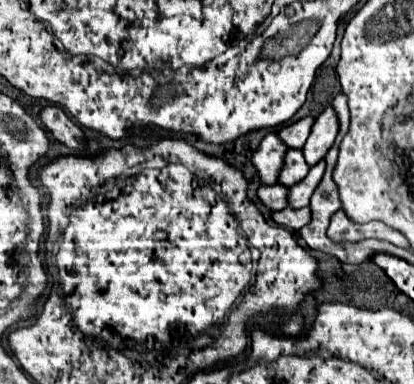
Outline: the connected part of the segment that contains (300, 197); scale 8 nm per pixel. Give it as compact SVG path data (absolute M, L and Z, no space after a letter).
M321 159L315 167L311 167L309 175L303 181L299 181L299 183L295 183L291 187L291 201L289 201L289 205L295 207L295 209L297 207L307 207L313 191L317 189L317 185L319 185L319 181L323 177L323 173L325 173L325 159Z

